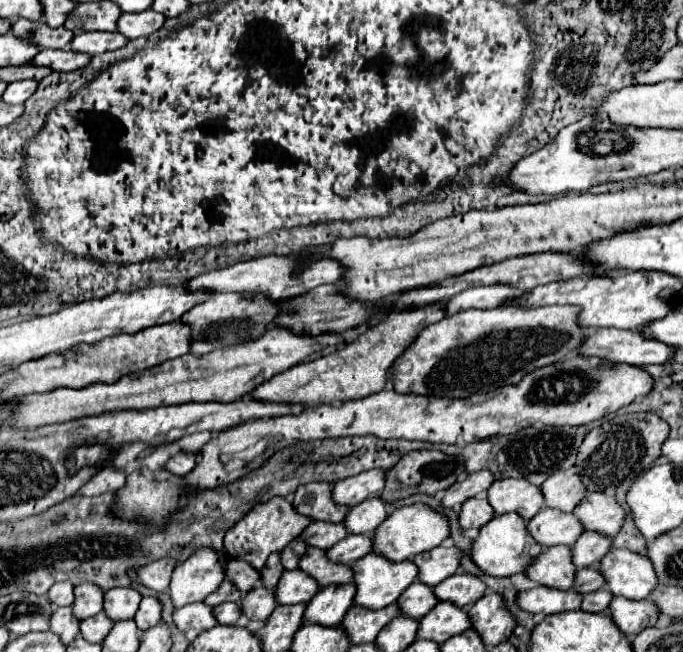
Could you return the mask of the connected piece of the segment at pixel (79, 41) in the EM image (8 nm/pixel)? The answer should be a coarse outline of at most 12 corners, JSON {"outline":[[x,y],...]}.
{"outline":[[76,33],[72,49],[88,55],[122,49],[122,33]]}

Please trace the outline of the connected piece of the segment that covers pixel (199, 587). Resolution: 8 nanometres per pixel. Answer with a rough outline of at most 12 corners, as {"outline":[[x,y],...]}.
{"outline":[[198,549],[176,565],[174,607],[204,601],[224,577],[228,555]]}

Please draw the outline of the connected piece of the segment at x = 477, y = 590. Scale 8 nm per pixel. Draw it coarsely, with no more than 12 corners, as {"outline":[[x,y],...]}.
{"outline":[[456,573],[436,585],[440,601],[470,609],[488,587],[476,575]]}

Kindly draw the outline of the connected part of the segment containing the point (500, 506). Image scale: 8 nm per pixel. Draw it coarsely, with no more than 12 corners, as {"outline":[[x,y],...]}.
{"outline":[[498,479],[488,489],[496,515],[532,519],[544,493],[526,479]]}

